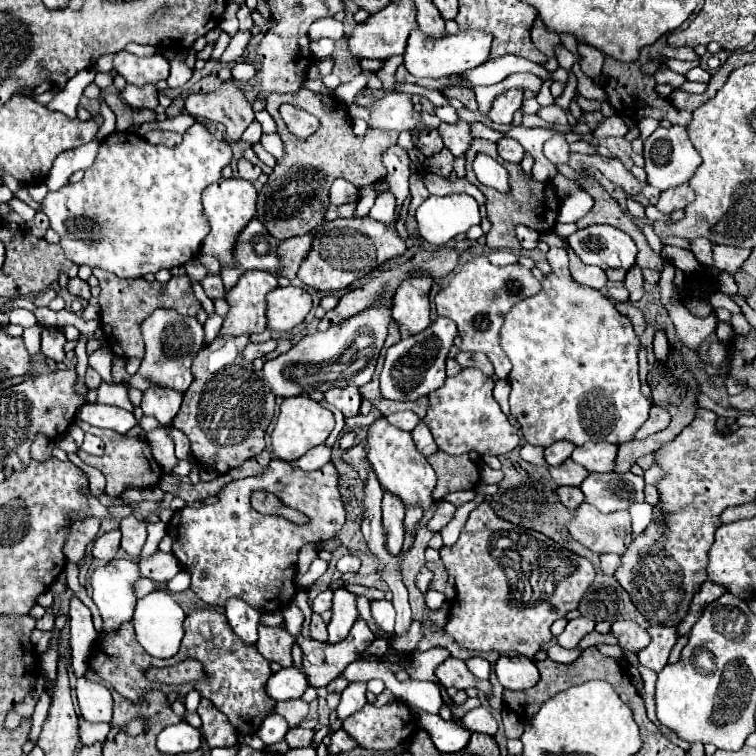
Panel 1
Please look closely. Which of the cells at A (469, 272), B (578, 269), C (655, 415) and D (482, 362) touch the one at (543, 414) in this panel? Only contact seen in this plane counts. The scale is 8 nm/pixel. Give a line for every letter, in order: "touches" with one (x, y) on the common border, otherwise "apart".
A: touches (502, 326)
B: touches (576, 280)
C: touches (642, 422)
D: apart

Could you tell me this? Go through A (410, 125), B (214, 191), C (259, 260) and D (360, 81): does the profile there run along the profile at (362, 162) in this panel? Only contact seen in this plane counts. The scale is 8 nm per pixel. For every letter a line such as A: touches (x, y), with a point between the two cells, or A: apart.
A: touches (382, 129)
B: touches (255, 205)
C: touches (266, 230)
D: touches (340, 98)

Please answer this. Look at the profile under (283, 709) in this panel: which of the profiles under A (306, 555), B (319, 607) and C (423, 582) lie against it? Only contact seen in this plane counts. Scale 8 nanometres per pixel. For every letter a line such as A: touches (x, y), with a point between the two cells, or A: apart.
A: apart
B: apart
C: apart

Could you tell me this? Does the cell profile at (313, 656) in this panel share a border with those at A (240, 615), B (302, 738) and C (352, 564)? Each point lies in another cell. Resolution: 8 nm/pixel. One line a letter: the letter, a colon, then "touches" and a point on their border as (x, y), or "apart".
A: apart
B: apart
C: apart

